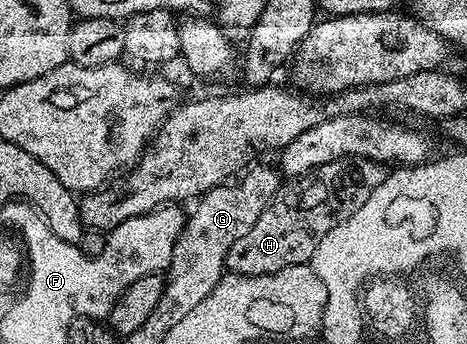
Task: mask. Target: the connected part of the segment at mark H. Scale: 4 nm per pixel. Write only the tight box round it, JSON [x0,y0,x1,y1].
[226,157,388,277]

